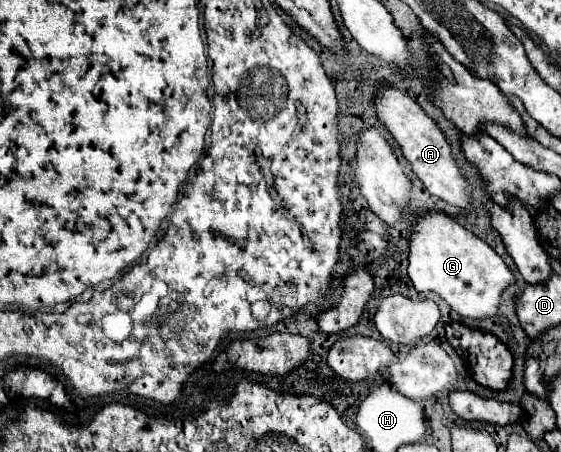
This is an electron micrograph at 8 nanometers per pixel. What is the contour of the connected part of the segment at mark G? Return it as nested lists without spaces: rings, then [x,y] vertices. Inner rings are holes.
[[[427,213],[413,225],[407,273],[419,293],[433,291],[445,299],[455,313],[475,321],[495,317],[499,313],[501,295],[515,285],[515,275],[503,259],[485,241],[443,213]]]

